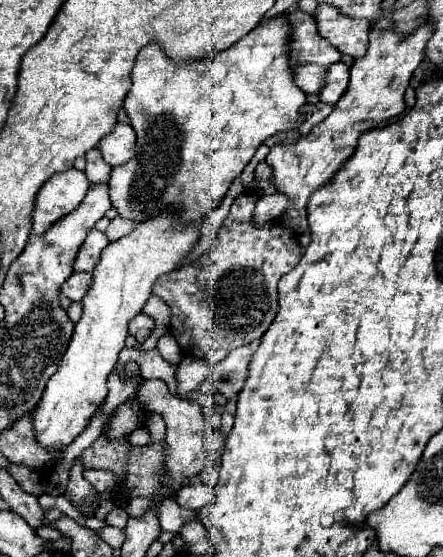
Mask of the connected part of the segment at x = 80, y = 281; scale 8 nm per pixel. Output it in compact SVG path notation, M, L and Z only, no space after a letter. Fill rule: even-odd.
M74 273L62 285L62 295L66 295L72 301L82 301L82 297L88 293L90 285L92 285L92 273Z

